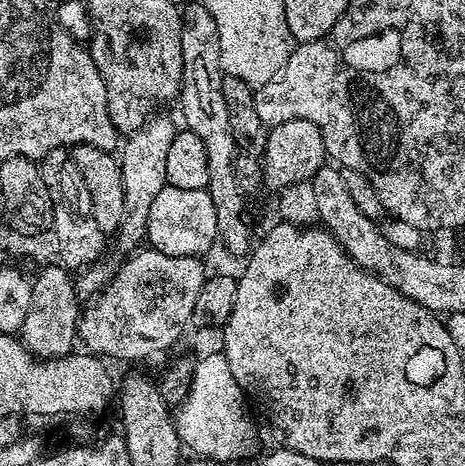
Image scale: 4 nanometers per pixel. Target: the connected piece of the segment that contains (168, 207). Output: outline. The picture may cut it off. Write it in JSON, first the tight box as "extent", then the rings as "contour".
{"extent":[145,186,218,259],"contour":[[[167,186],[156,196],[152,212],[148,212],[145,241],[168,256],[188,256],[201,259],[218,242],[216,207],[206,189]]]}

